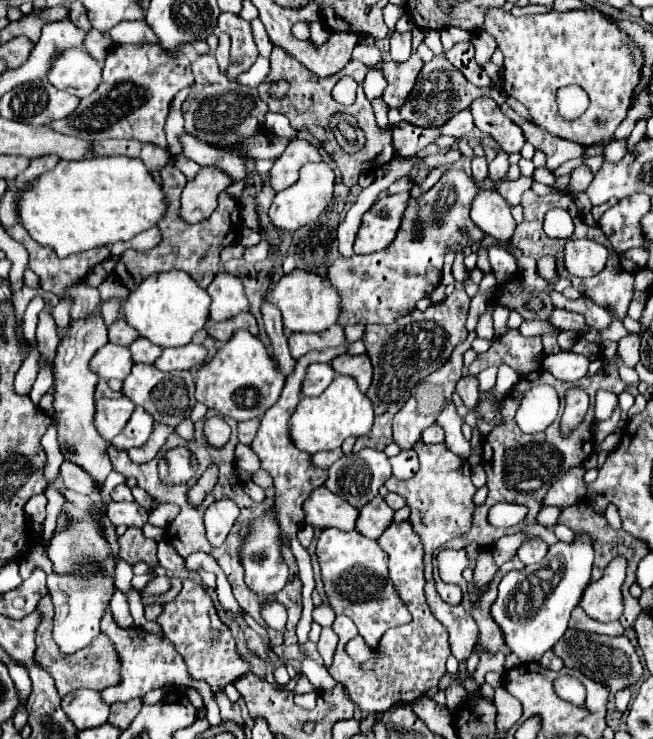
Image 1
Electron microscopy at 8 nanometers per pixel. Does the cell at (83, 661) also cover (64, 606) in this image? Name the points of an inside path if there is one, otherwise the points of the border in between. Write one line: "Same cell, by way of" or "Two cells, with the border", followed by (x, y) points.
Two cells, with the border (57, 644), (59, 645), (59, 649), (63, 653), (73, 654), (79, 652), (80, 650), (86, 649), (89, 645), (94, 644), (94, 640), (96, 638)

